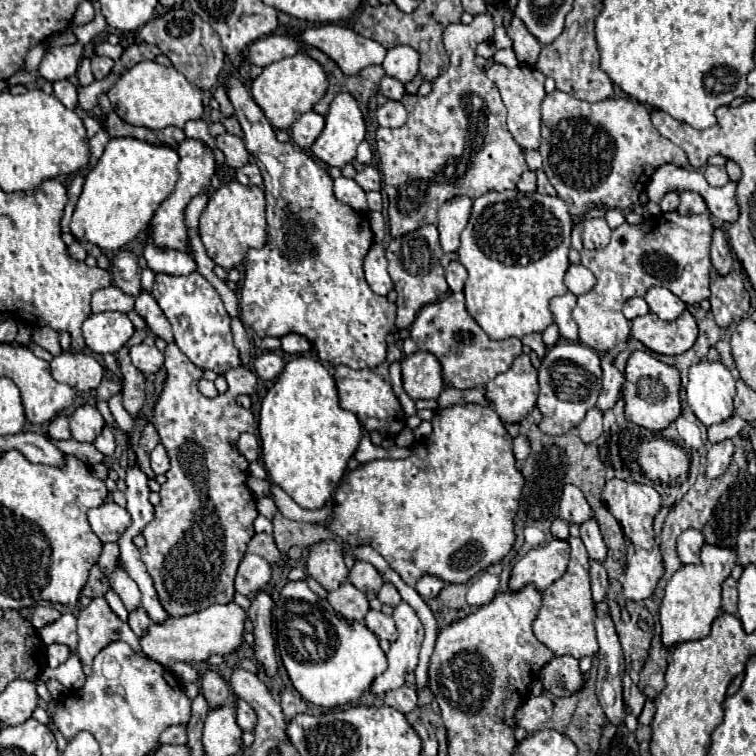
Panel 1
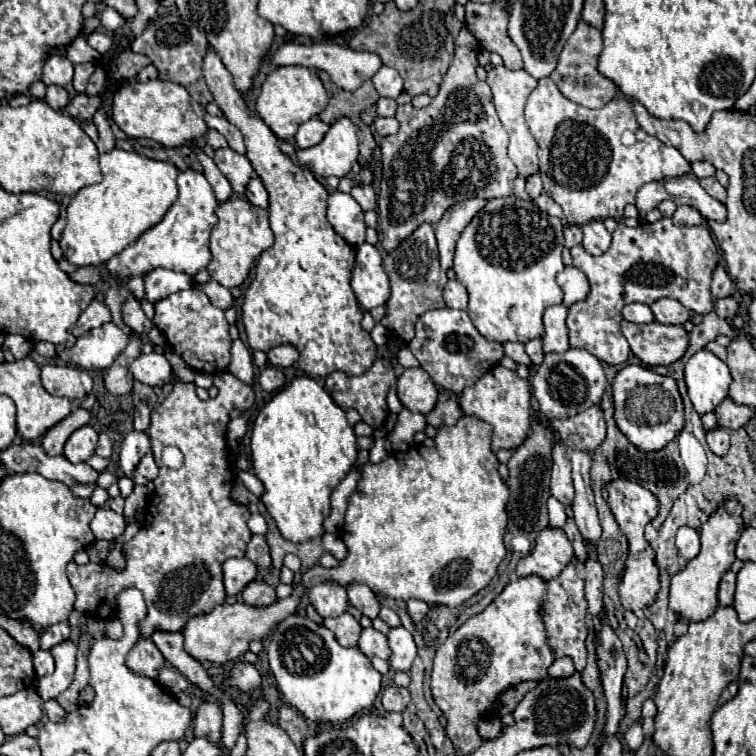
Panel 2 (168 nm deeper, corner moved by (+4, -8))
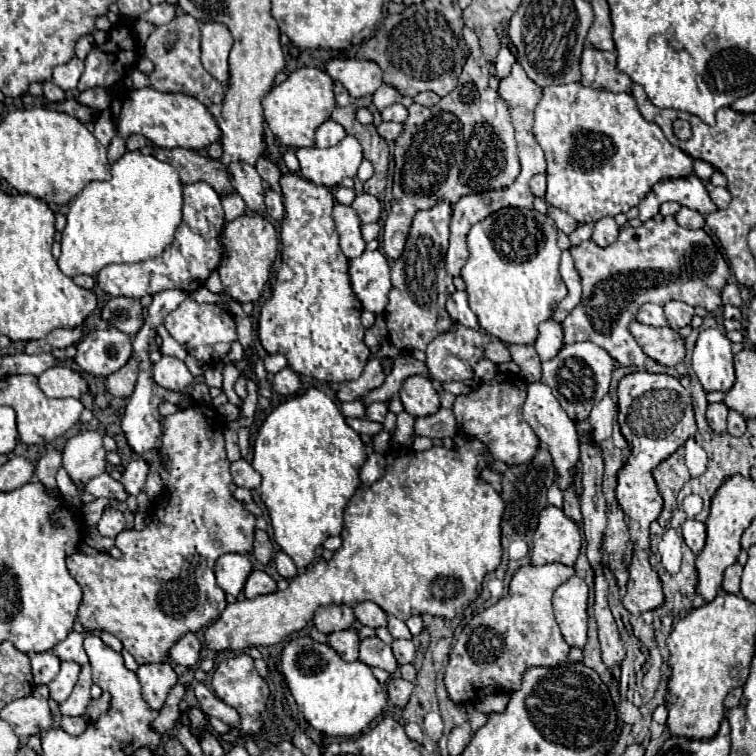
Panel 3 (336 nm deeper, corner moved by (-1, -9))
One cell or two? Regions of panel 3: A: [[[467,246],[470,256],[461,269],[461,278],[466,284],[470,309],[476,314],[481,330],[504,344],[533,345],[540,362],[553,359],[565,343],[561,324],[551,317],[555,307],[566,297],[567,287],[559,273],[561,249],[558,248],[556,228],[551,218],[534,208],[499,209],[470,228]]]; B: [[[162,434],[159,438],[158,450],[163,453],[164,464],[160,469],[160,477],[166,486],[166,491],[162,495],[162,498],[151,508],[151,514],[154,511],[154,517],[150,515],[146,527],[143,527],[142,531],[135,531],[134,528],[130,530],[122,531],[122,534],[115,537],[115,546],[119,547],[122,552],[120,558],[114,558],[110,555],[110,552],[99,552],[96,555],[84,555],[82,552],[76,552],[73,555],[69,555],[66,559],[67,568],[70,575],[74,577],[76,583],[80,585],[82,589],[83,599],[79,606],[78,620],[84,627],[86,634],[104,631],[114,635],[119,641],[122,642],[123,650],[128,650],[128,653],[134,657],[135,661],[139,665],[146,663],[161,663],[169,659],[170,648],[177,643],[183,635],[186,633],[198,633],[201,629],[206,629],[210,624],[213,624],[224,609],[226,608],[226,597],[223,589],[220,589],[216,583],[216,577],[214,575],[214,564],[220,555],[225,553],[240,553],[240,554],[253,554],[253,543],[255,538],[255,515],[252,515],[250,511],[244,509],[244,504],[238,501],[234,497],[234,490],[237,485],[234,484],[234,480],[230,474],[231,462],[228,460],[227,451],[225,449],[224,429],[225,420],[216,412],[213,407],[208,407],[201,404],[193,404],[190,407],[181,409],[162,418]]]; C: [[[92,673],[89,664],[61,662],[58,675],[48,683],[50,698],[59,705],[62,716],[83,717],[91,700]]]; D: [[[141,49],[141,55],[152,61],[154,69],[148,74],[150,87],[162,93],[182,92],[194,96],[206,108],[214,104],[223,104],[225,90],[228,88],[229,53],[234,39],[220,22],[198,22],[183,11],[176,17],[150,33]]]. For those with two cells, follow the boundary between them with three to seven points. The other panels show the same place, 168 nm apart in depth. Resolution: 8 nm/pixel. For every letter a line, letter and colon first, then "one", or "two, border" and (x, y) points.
A: two, border (550, 318), (544, 320), (537, 327), (537, 335), (533, 340), (533, 344)
B: one
C: two, border (81, 665), (77, 680), (70, 694), (61, 704)
D: two, border (199, 22), (201, 64), (226, 88)

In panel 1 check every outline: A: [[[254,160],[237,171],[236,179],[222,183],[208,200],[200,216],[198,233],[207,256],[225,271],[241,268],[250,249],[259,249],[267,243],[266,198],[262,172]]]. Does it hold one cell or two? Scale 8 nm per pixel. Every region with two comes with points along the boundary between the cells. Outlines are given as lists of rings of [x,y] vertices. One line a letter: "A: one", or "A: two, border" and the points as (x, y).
A: two, border (235, 180), (246, 185), (257, 185), (263, 189)

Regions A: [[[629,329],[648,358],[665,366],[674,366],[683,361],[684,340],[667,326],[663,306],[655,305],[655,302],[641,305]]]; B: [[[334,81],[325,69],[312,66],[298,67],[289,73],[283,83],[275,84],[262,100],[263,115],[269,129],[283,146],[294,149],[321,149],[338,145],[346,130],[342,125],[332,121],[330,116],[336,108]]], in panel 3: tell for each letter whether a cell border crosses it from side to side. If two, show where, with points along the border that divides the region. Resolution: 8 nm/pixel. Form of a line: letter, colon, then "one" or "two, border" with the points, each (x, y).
A: two, border (636, 320), (653, 326), (666, 326)
B: two, border (329, 119), (314, 132), (315, 148)

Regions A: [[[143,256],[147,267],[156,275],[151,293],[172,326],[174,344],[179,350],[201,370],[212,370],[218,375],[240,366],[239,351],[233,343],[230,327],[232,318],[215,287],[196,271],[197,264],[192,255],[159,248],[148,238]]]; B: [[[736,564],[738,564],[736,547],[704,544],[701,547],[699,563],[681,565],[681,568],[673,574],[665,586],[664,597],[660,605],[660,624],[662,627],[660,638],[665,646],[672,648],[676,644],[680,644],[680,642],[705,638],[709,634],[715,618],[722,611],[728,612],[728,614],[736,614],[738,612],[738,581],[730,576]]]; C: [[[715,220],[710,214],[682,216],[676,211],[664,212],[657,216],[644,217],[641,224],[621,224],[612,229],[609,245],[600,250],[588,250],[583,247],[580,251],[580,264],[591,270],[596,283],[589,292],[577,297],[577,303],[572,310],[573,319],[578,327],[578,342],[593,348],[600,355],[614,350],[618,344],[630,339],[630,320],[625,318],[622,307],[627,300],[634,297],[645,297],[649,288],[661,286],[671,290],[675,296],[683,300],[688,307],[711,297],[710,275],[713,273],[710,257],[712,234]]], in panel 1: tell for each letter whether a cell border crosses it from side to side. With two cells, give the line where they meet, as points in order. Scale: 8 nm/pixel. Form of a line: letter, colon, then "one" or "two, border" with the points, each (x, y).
A: two, border (196, 271), (185, 275), (168, 275), (166, 273), (158, 273), (156, 275)
B: two, border (729, 575), (721, 584), (720, 608), (722, 610)
C: one

